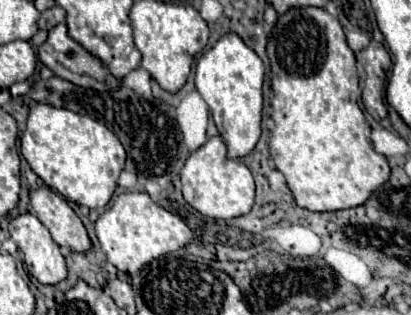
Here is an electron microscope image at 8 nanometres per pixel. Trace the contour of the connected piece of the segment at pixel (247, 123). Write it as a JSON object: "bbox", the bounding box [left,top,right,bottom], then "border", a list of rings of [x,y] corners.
{"bbox":[196,32,264,158],"border":[[[228,32],[210,50],[206,50],[196,62],[196,90],[212,110],[216,128],[228,146],[230,158],[242,158],[254,150],[260,138],[262,116],[262,82],[264,64],[258,54],[244,44],[244,40]]]}

